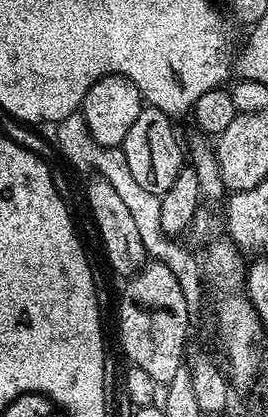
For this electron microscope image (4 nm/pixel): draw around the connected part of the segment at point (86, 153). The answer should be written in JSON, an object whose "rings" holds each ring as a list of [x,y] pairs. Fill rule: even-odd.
{"rings":[[[74,113],[58,122],[54,126],[55,137],[54,144],[58,152],[67,156],[67,161],[71,165],[76,165],[79,169],[92,169],[92,174],[104,177],[107,182],[113,186],[113,191],[117,191],[122,201],[129,207],[133,214],[133,220],[136,223],[137,231],[141,234],[141,243],[145,243],[148,254],[152,258],[160,261],[166,261],[174,269],[177,279],[181,283],[181,291],[187,296],[188,310],[195,311],[199,305],[199,300],[203,297],[205,290],[205,274],[201,268],[200,258],[194,257],[187,249],[179,246],[178,240],[166,237],[161,231],[161,203],[160,194],[145,191],[138,185],[137,179],[133,179],[133,174],[129,172],[129,163],[125,163],[125,155],[122,148],[114,149],[102,145],[89,133],[89,127],[85,119],[79,113]]]}

